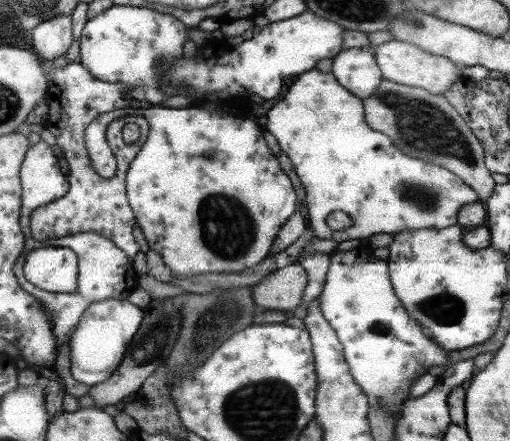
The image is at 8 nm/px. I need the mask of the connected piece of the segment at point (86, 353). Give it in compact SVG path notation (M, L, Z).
M128 299L92 302L84 310L82 320L79 321L78 328L75 329L74 336L69 342L71 373L74 380L88 386L107 381L126 356L128 345L139 332L143 318L143 309L129 302Z

